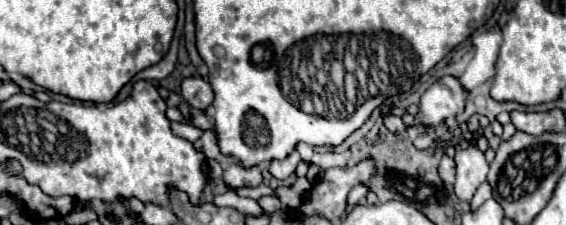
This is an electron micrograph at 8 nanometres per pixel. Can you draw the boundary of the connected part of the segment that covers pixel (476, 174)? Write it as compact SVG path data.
M464 134L464 140L468 142L466 148L456 146L454 162L456 162L456 182L454 192L458 200L470 202L476 188L486 180L488 174L488 162L484 154L472 144L472 134Z

